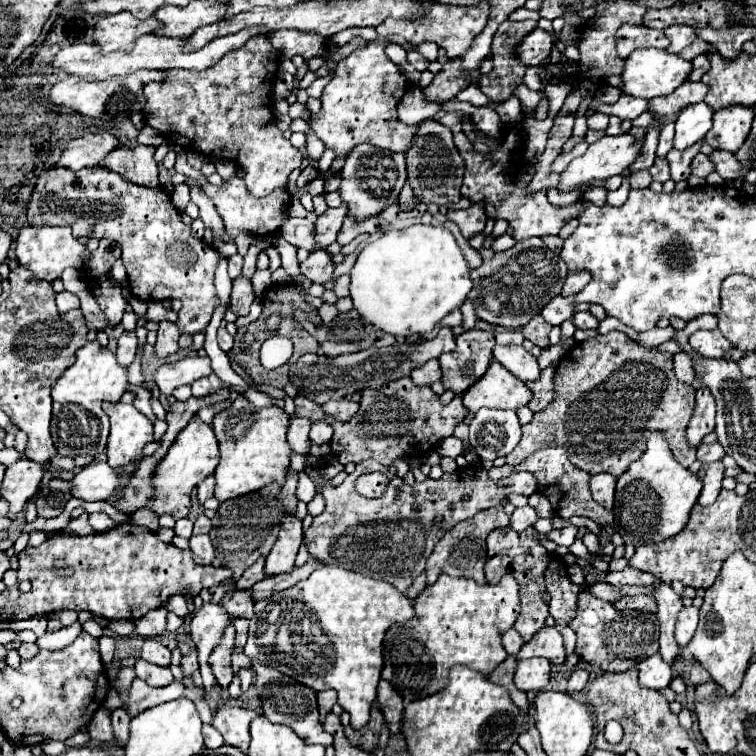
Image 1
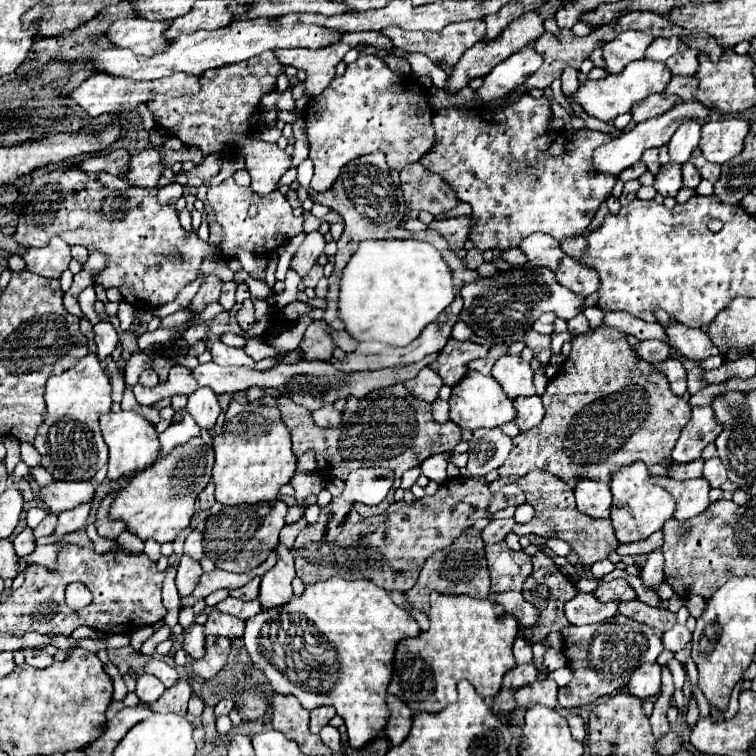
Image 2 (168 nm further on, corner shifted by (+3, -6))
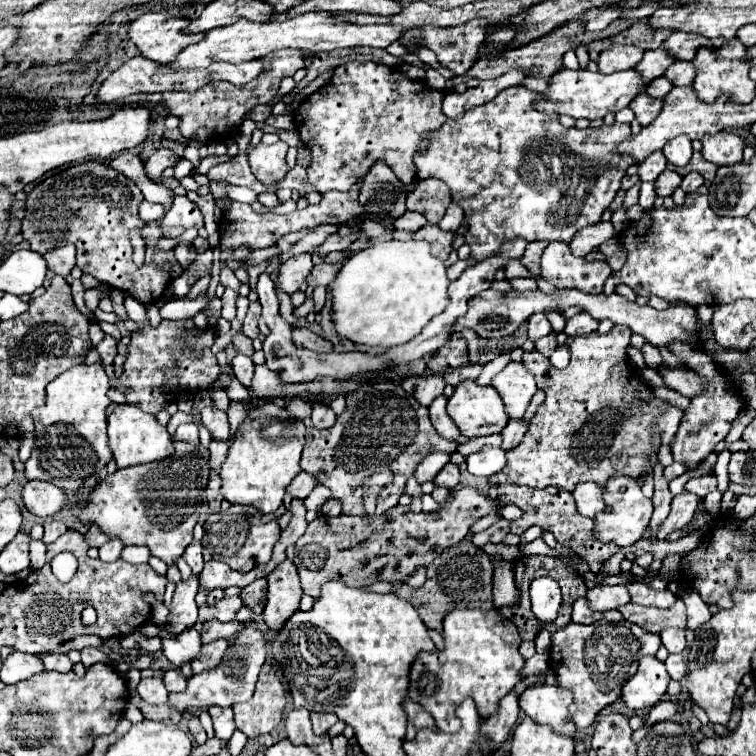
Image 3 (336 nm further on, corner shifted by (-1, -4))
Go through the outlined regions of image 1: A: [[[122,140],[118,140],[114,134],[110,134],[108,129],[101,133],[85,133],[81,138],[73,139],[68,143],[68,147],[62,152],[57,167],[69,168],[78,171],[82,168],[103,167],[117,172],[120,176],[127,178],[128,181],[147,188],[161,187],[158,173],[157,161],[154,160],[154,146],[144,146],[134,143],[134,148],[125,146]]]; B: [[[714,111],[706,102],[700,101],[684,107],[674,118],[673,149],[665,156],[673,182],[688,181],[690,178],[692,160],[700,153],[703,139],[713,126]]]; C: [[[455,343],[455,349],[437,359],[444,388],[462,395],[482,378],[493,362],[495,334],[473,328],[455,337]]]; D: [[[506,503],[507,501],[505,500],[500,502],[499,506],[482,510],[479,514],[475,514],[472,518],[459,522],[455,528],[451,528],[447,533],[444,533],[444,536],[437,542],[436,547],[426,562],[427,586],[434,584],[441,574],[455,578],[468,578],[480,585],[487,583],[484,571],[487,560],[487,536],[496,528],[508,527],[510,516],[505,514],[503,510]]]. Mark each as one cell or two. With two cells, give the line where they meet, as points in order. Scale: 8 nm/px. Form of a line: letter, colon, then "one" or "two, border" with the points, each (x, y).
A: two, border (123, 143), (116, 146), (103, 159), (103, 166)
B: two, border (702, 141), (699, 140), (686, 149), (673, 149)
C: one
D: one

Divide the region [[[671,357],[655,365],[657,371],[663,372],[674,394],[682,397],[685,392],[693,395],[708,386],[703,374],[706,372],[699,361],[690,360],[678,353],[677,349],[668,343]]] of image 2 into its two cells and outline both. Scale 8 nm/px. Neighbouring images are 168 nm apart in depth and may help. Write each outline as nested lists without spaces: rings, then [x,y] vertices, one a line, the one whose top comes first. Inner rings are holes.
[[[668,343],[668,348],[672,356],[675,357],[677,361],[681,361],[685,368],[689,394],[693,395],[703,390],[703,388],[706,388],[708,383],[703,379],[703,374],[706,371],[700,366],[699,361],[690,360],[690,358],[682,356],[682,354],[678,353],[677,349],[670,343]]]
[[[671,356],[664,362],[654,365],[657,371],[663,372],[674,394],[682,397],[688,391],[687,374],[681,361],[677,361],[675,357]]]

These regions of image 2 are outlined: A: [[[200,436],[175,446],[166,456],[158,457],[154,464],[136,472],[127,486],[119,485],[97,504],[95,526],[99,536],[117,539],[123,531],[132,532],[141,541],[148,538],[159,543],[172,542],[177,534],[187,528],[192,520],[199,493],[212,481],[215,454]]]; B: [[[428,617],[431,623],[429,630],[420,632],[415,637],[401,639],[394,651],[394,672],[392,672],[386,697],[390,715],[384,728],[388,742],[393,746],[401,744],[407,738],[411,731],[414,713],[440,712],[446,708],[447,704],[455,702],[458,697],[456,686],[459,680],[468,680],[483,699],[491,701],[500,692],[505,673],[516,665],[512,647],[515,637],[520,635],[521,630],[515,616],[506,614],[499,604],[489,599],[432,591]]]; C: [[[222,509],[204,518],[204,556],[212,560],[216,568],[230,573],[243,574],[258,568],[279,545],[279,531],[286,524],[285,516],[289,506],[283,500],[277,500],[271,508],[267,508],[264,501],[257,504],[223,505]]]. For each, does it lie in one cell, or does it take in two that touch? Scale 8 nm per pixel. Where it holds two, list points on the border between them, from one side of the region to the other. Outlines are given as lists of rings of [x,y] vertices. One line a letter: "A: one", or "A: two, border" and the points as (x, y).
A: two, border (122, 486), (110, 503), (108, 512), (114, 518), (121, 519), (125, 523), (126, 529)
B: two, border (388, 694), (392, 693), (414, 712)
C: one

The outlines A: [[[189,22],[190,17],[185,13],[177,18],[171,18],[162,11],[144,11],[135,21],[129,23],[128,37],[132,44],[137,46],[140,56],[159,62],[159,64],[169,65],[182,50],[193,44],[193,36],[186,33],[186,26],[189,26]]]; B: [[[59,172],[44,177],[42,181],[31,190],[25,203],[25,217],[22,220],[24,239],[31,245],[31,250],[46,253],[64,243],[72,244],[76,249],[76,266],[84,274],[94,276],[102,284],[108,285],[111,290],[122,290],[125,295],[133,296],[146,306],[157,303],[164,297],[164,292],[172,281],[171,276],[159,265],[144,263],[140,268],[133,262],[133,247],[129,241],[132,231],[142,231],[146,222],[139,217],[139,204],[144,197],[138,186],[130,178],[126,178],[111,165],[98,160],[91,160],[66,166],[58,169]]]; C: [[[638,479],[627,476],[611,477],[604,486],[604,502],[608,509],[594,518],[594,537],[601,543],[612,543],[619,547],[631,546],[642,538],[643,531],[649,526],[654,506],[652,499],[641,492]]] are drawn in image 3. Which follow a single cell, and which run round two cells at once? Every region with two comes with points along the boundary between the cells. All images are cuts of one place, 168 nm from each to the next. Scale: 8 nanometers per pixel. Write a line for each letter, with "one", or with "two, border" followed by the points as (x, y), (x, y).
A: one
B: one
C: one

